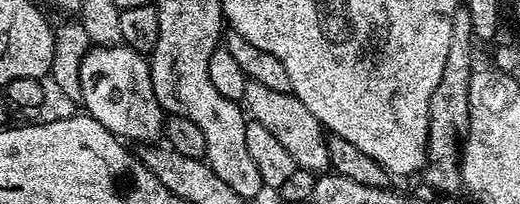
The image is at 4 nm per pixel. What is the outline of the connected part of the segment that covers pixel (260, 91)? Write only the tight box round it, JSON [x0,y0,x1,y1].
[244,80,331,174]

